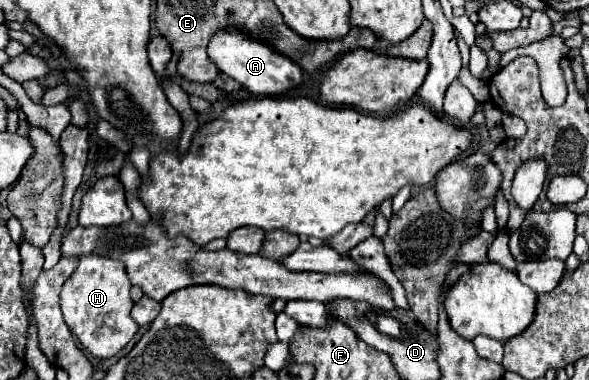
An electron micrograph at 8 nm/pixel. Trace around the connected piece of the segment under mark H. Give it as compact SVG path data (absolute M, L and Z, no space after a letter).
M81 255L75 273L65 281L61 291L61 311L67 327L79 343L97 359L117 355L137 333L139 325L131 319L129 311L133 301L129 297L129 277L121 261L105 259L99 255Z

